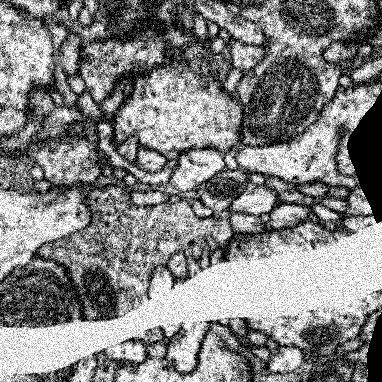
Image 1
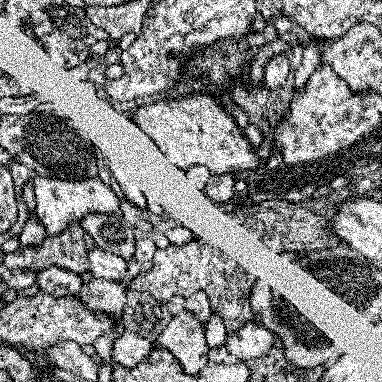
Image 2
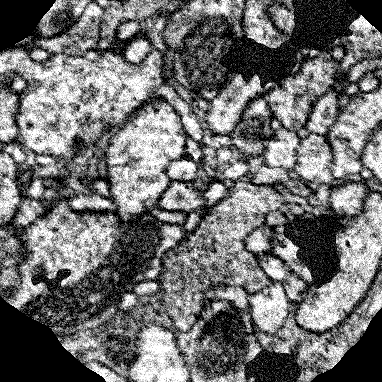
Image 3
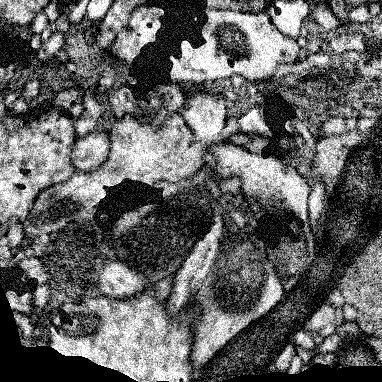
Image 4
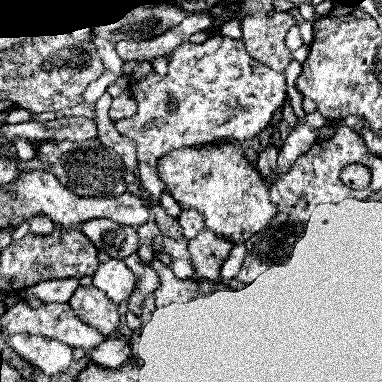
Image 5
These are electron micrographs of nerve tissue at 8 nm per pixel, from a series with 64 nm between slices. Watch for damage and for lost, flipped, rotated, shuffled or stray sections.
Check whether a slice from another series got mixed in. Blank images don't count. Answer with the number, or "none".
4

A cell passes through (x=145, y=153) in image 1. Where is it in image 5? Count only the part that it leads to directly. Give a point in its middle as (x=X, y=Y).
(x=189, y=221)

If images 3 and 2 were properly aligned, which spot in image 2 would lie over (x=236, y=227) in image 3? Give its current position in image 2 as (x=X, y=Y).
(x=198, y=276)

